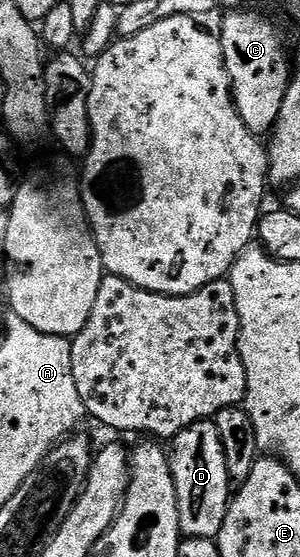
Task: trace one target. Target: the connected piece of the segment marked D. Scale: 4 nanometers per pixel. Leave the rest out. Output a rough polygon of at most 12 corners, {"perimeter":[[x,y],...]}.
{"perimeter":[[212,420],[172,438],[185,537],[216,539],[231,486]]}

